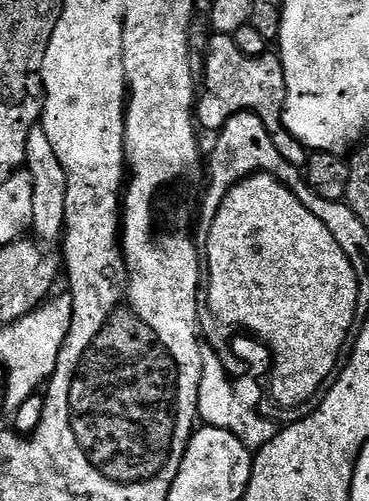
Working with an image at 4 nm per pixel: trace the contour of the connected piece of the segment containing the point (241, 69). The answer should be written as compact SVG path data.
M219 33L210 36L208 52L204 56L203 84L205 90L200 90L199 100L195 105L195 120L202 130L213 129L219 131L236 113L254 113L263 119L267 131L273 136L275 147L278 148L277 155L285 160L286 165L304 166L307 160L307 150L299 139L295 139L285 129L283 114L285 111L285 72L280 56L276 52L267 51L261 57L248 57L235 47L232 36L228 33Z

